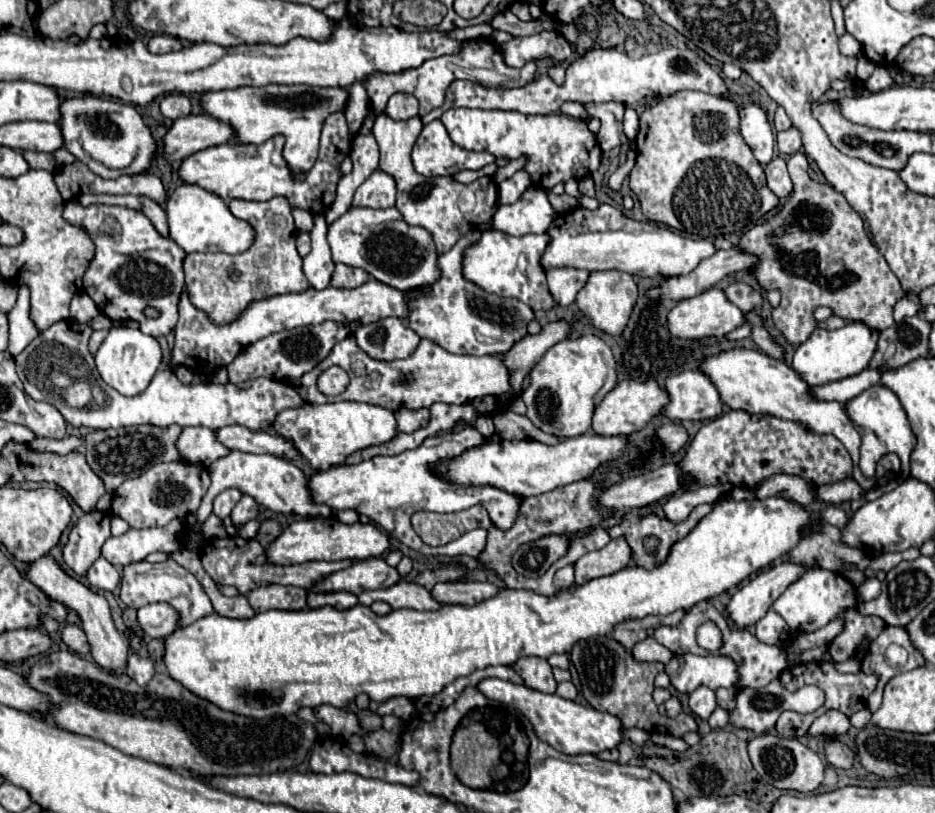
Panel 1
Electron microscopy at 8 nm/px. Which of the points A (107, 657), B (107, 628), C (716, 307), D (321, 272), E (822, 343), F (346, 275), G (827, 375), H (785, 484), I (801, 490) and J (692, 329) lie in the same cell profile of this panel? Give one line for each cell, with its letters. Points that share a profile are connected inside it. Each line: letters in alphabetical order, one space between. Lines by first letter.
A B
C J
D
E G
F
H I

